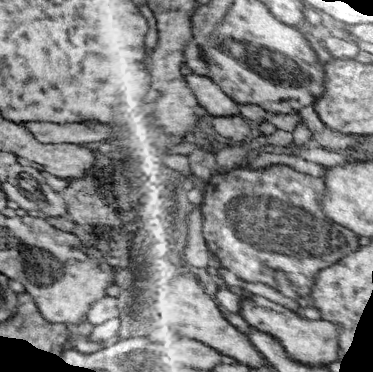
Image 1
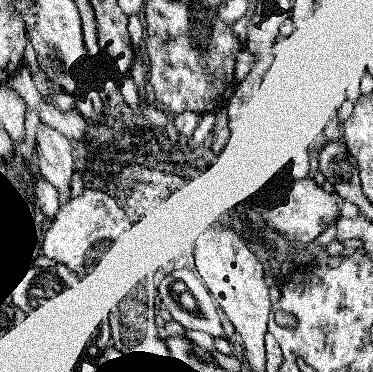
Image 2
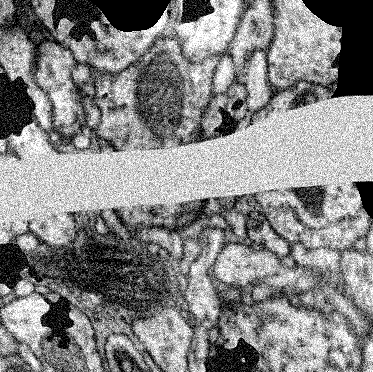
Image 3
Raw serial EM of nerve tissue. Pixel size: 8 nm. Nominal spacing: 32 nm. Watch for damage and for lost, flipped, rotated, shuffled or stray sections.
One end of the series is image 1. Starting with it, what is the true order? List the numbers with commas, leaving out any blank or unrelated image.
1, 3, 2

